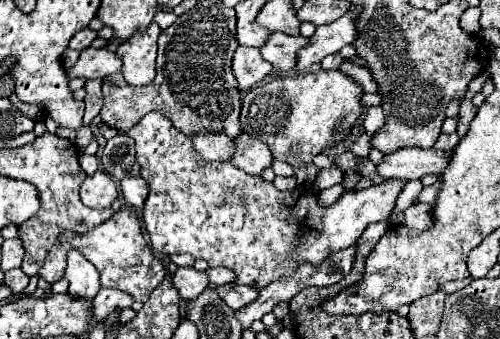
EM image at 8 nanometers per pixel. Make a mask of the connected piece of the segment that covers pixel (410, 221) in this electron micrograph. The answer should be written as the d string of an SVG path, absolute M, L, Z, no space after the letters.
M413 203L413 205L409 205L409 209L403 211L401 223L393 221L391 217L387 219L387 223L389 225L405 225L411 229L427 229L429 227L429 209L431 209L431 205L427 205L427 203Z

